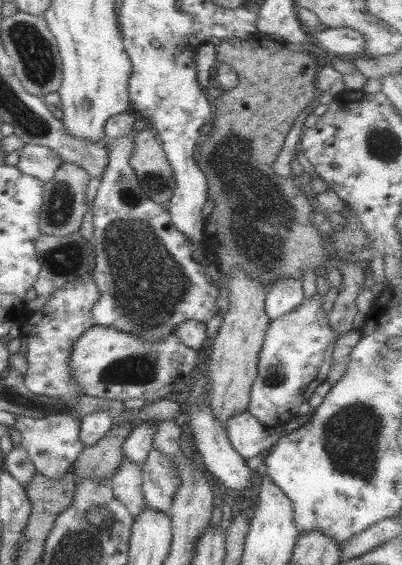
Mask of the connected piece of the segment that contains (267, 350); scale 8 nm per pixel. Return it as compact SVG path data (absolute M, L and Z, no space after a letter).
M315 293L309 300L304 299L295 310L275 320L270 320L267 327L265 340L259 351L259 362L257 363L258 375L253 381L250 390L250 413L266 428L285 426L298 416L299 406L308 402L311 394L319 384L325 382L330 366L333 363L332 354L336 345L336 332L328 325L328 313L322 306L324 298L321 293Z

